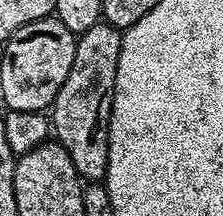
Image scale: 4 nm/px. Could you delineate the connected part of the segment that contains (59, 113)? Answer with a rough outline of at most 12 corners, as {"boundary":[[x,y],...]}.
{"boundary":[[122,31],[77,36],[52,135],[86,181],[105,180]]}

